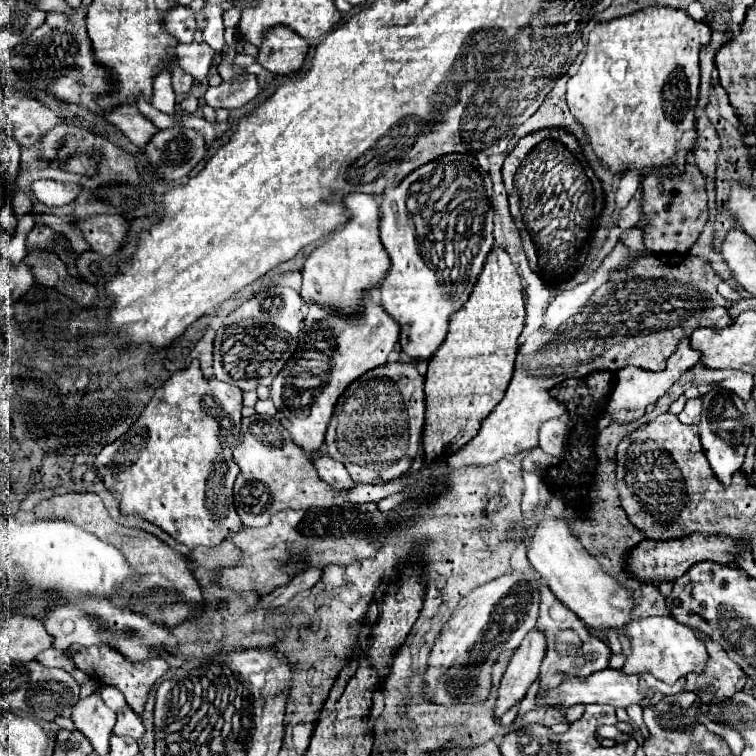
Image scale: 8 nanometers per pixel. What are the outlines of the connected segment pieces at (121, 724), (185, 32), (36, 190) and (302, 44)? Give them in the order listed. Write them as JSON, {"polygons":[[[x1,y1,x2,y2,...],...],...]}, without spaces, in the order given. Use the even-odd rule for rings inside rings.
{"polygons":[[[130,707,118,709,116,713,118,713,118,721,114,725,116,735,126,735,126,737,132,737,132,739,140,739,146,733,146,727,144,727,142,719]],[[180,5,180,7,166,11,162,25,168,31,168,35,178,39,178,43,192,43,194,41,192,33,196,29,196,19,194,19,194,13,188,11,186,7]],[[38,179,32,183,32,191,36,199,40,199,44,205,60,207,72,203,78,197,80,185,64,185,52,179]],[[280,25,264,33,262,45,258,49,256,63,272,73,292,73,302,67,308,51,308,41,296,35,292,29]]]}

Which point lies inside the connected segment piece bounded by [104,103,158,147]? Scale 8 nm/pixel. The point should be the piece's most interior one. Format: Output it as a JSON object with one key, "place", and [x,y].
{"place":[127,118]}

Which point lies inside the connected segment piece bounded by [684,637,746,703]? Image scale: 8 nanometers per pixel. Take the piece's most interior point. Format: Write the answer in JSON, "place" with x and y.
{"place":[721,678]}

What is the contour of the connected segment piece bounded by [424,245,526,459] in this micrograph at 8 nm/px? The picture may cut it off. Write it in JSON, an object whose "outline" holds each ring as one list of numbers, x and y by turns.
{"outline":[[494,245,484,261,482,273,460,311,450,315,450,327,444,343,432,355,426,373,426,425,424,425,424,451,426,459,434,459,444,451,454,451,454,447,462,447,468,443,478,427,480,421,500,403,504,391,512,379,514,359,518,353,518,337,524,329,526,321,526,301,524,301,524,287,518,275,516,265,508,251,500,245]]}

